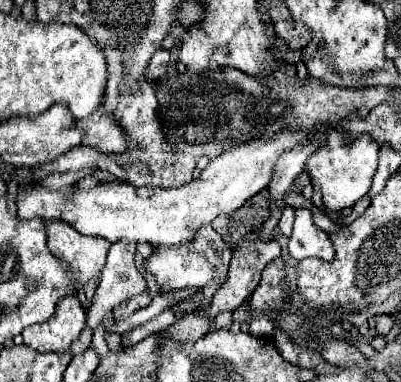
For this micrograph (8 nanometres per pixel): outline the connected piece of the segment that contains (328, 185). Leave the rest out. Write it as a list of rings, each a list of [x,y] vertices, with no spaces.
[[[336,129],[326,131],[324,145],[308,157],[304,167],[304,171],[312,179],[312,185],[320,189],[326,209],[340,211],[346,207],[354,207],[354,203],[368,193],[372,177],[378,169],[378,149],[378,143],[368,133],[350,139],[350,135],[344,135]]]

